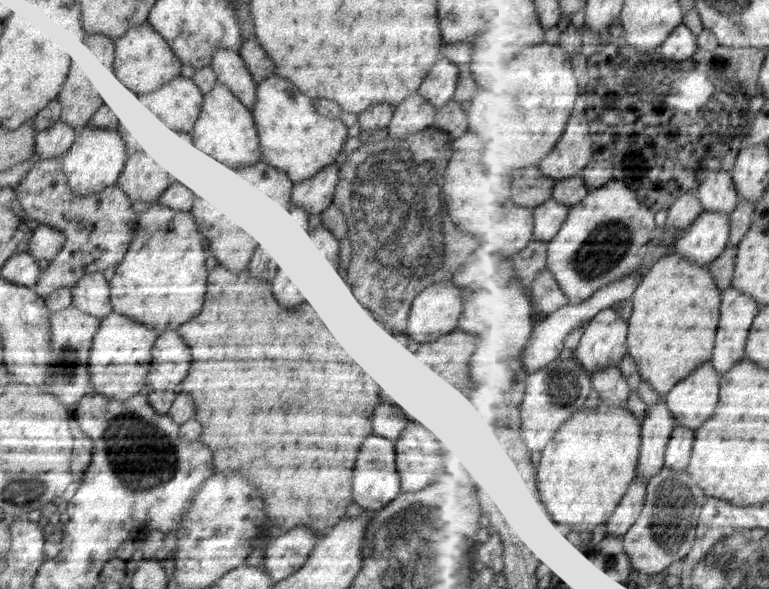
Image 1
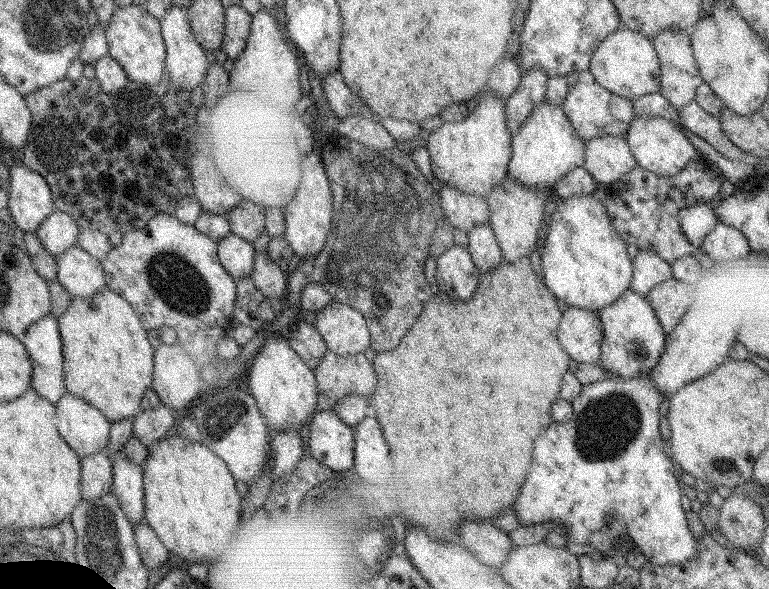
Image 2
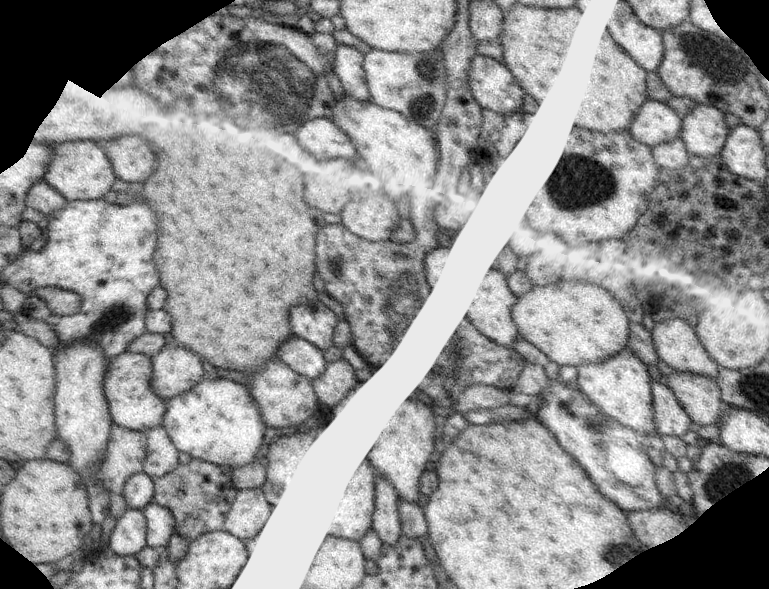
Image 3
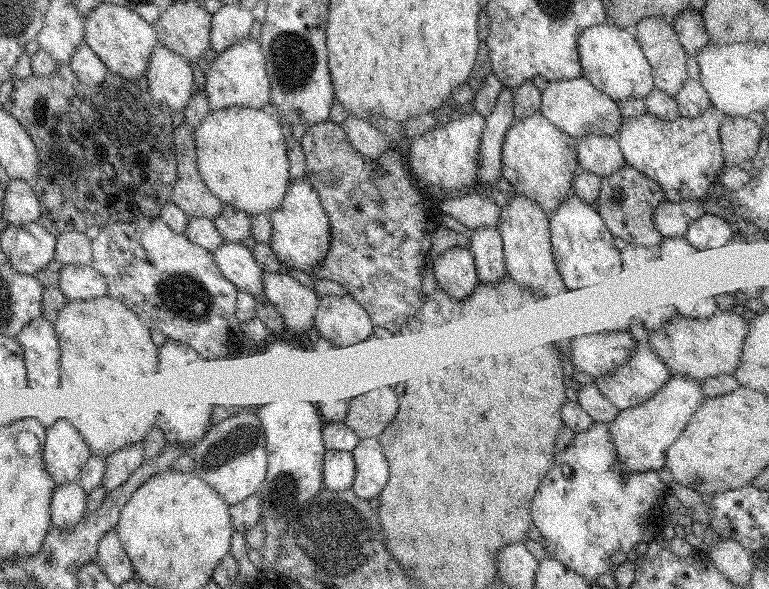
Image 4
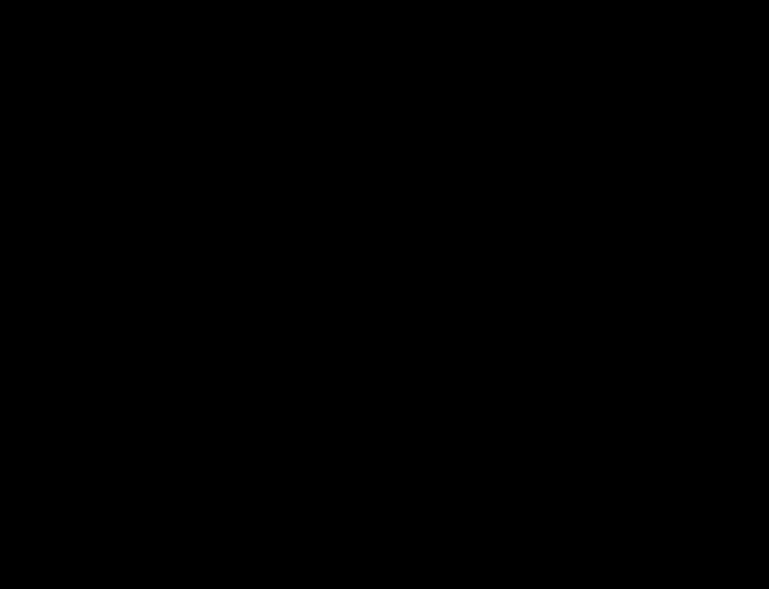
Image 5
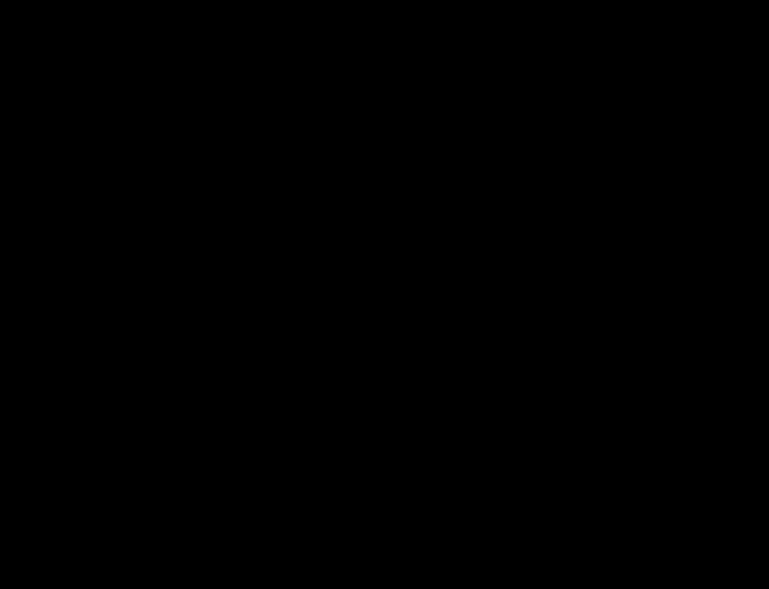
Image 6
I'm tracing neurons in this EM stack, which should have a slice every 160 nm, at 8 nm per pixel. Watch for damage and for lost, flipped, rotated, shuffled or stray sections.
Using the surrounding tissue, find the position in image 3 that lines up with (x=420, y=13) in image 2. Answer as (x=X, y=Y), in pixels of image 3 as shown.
(x=528, y=543)

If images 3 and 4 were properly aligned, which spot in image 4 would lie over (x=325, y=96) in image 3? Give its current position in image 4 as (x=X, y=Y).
(x=302, y=493)

